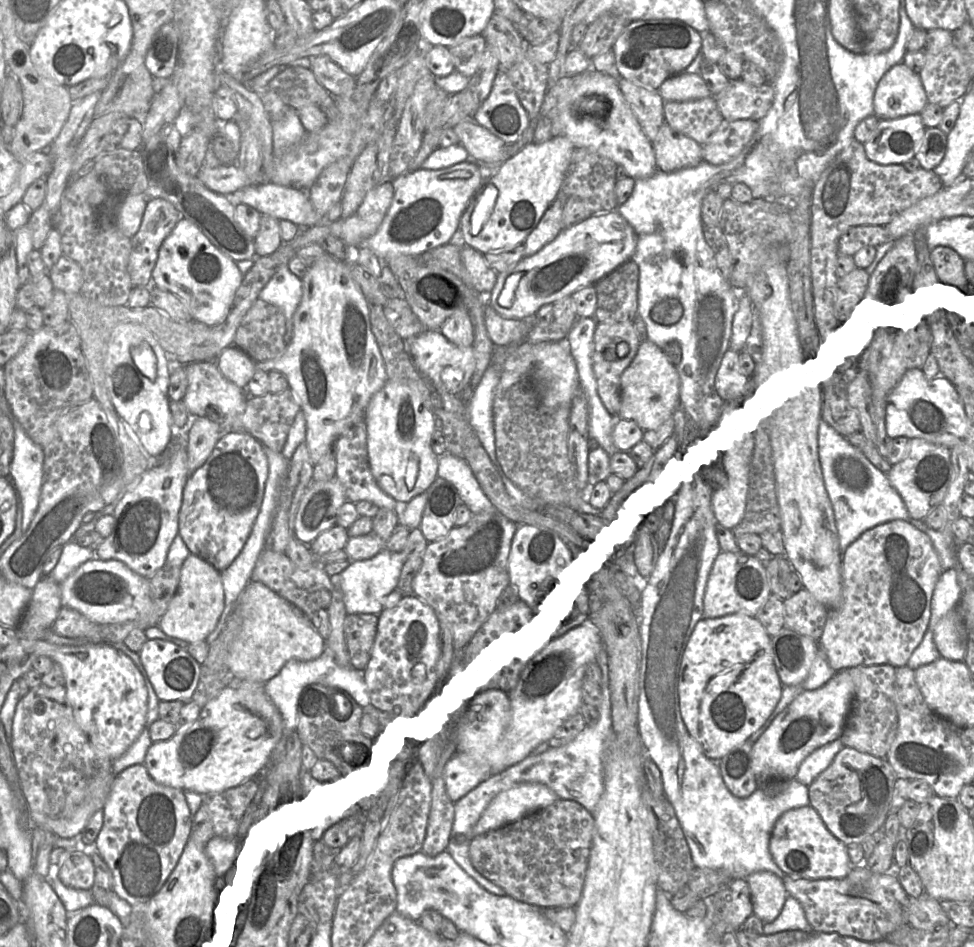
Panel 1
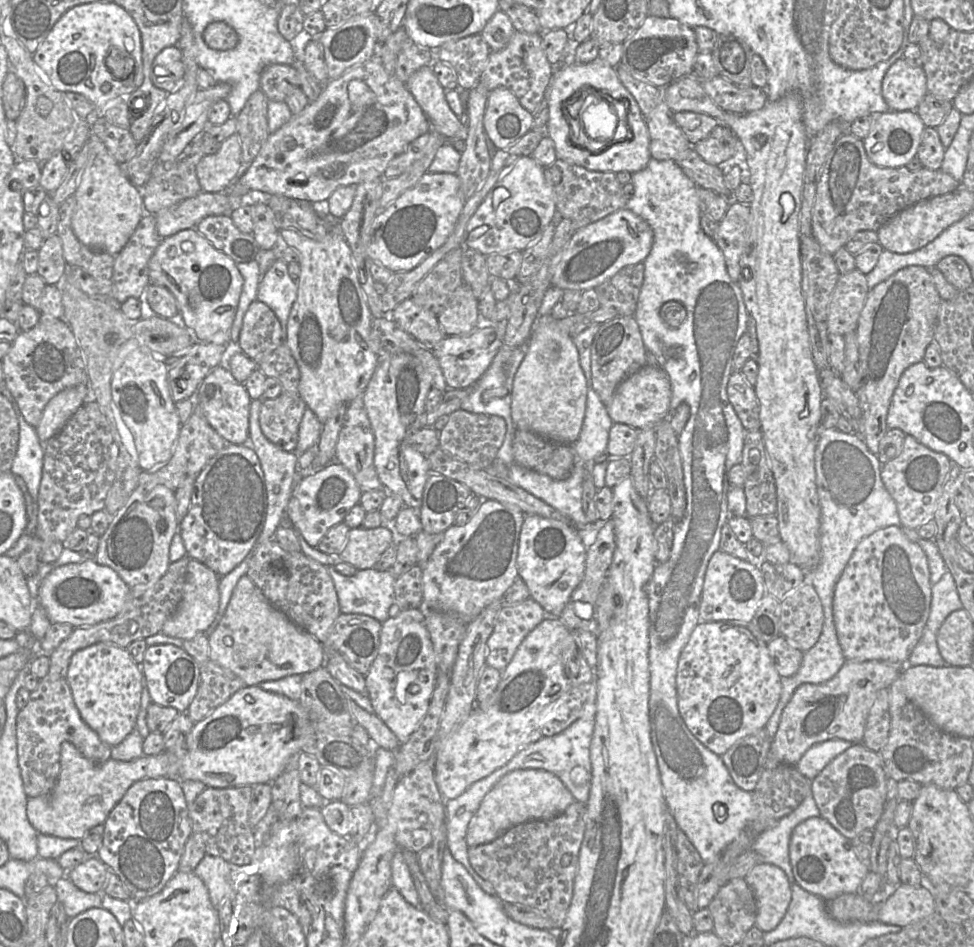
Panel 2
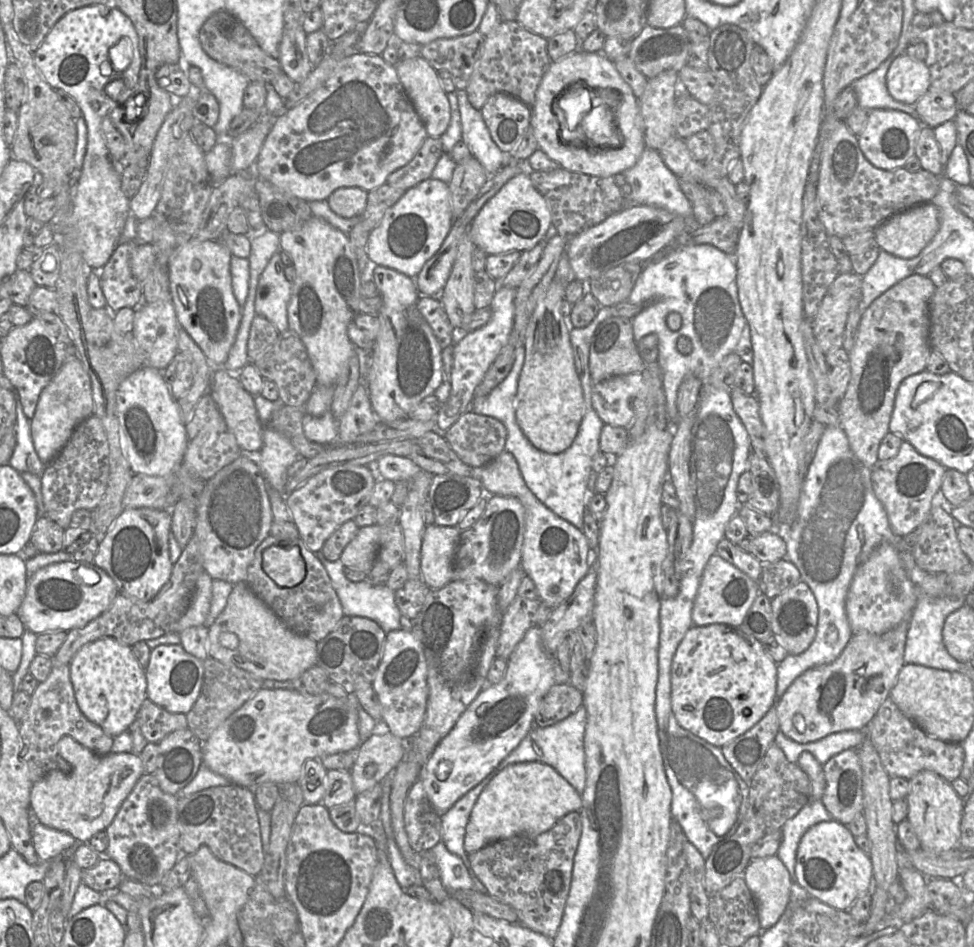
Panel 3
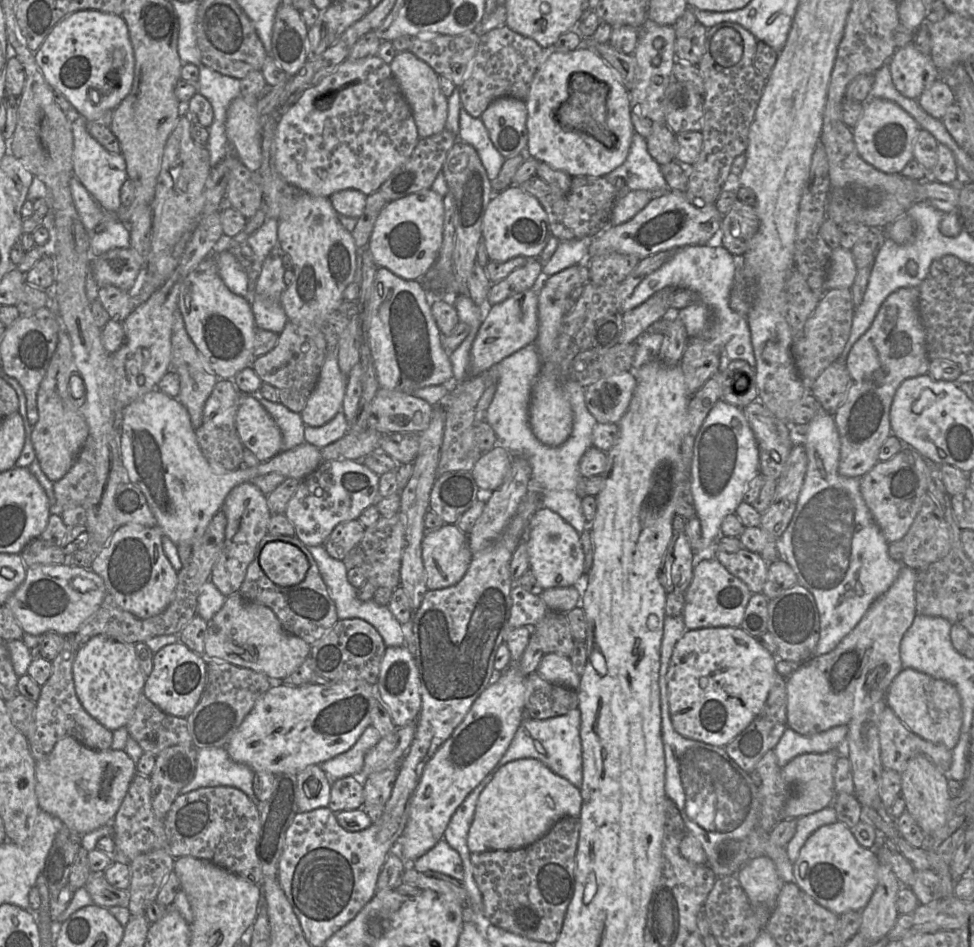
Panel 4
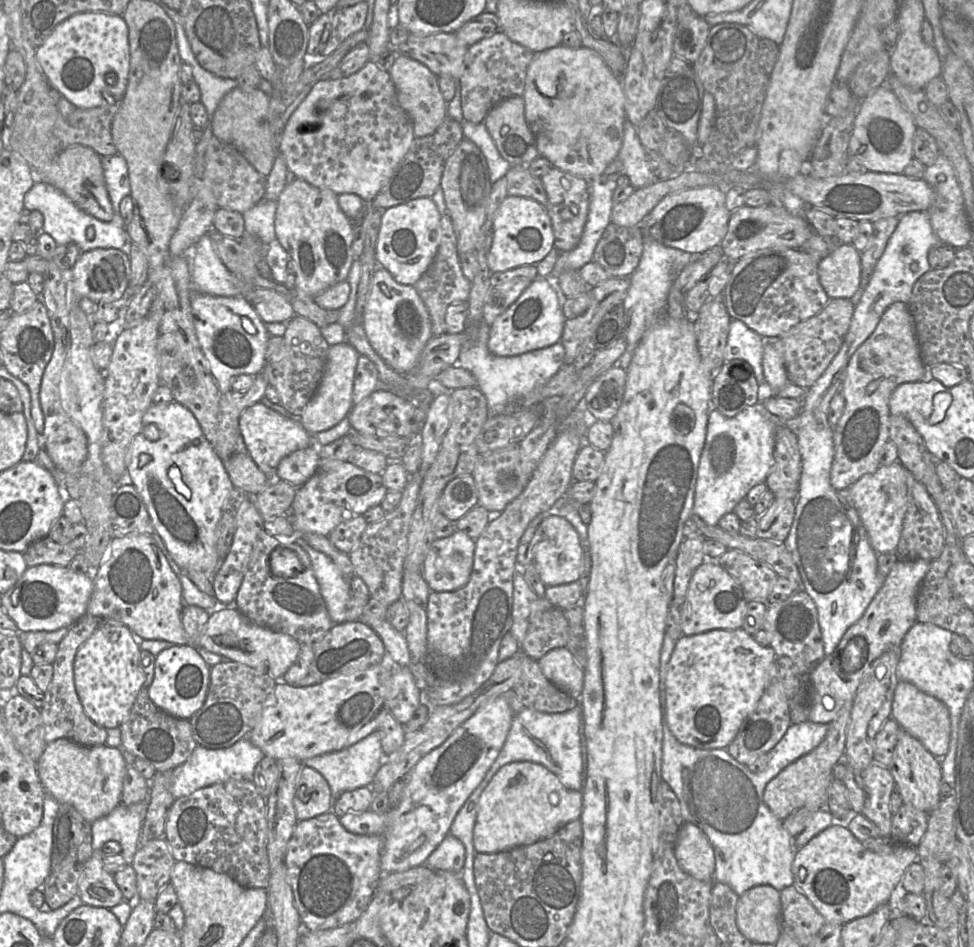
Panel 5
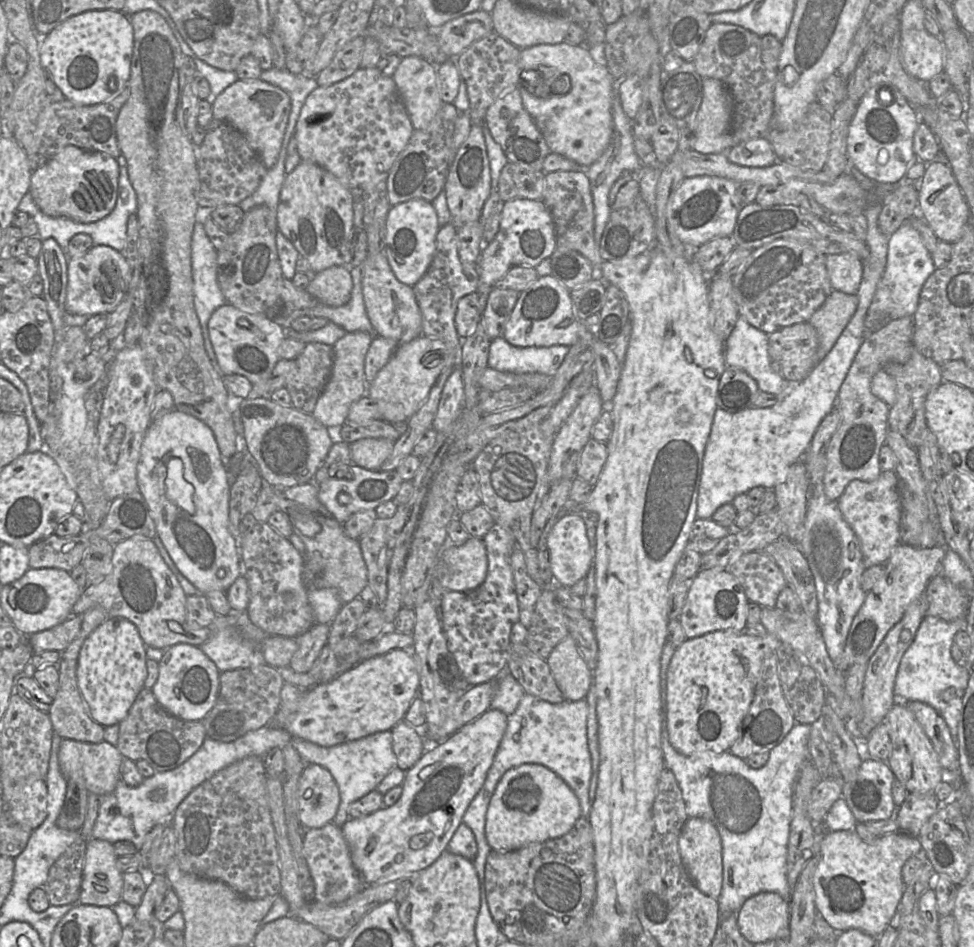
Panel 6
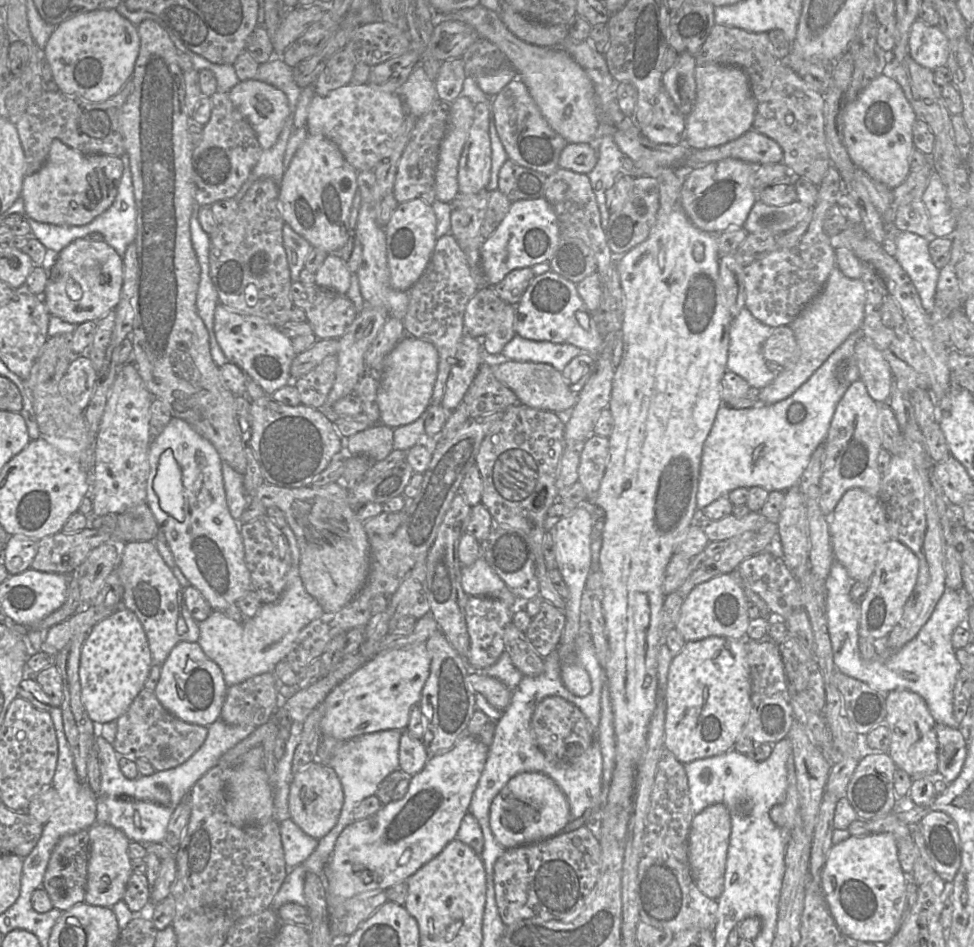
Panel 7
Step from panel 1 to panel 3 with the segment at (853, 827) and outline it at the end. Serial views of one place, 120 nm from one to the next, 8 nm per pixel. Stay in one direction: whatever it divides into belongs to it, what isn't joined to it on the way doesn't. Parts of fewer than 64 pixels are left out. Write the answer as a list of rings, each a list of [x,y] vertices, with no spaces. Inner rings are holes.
[[[848,749],[835,755],[823,765],[823,770],[826,788],[821,801],[833,820],[847,825],[858,813],[863,813],[863,773],[857,749]]]

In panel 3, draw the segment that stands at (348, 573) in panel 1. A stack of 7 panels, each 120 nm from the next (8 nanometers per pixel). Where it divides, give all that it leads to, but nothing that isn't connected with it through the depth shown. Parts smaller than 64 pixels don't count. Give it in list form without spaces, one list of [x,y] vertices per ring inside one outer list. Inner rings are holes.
[[[321,552],[315,555],[323,564],[332,586],[340,600],[344,616],[360,616],[375,621],[385,633],[401,629],[401,613],[395,603],[395,591],[392,591],[385,584],[372,585],[367,580],[352,582],[348,580],[344,573],[344,565],[339,561],[327,560]]]

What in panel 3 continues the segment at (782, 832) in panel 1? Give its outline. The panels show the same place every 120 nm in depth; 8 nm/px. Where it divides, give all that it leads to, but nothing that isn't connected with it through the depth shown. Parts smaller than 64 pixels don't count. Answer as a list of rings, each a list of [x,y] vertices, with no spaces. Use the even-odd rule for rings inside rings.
[[[837,820],[819,822],[802,836],[796,854],[796,882],[811,897],[839,910],[848,910],[866,893],[873,895],[873,866],[869,854],[856,844],[855,837],[846,825]]]

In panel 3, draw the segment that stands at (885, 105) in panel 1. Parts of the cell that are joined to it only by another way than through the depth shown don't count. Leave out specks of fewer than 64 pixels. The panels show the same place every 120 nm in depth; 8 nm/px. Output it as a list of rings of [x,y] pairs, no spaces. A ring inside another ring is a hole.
[[[906,53],[892,62],[886,74],[889,94],[907,105],[915,105],[929,90],[930,83],[930,72],[925,62]]]

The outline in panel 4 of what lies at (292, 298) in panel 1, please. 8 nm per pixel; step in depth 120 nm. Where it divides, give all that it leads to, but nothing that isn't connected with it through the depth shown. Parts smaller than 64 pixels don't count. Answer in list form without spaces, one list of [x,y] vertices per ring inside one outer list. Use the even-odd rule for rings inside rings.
[[[277,243],[266,257],[255,284],[251,304],[256,327],[278,335],[289,321],[281,304],[282,293],[287,288],[284,283],[285,269],[282,264],[284,254]]]

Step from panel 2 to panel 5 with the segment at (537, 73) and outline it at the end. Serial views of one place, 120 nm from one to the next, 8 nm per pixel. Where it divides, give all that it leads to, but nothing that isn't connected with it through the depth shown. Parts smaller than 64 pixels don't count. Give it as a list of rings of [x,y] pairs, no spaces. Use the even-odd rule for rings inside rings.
[[[502,31],[469,46],[464,60],[464,71],[459,78],[464,120],[483,122],[489,110],[498,102],[511,96],[522,96],[527,68],[534,56],[532,50],[510,40]]]

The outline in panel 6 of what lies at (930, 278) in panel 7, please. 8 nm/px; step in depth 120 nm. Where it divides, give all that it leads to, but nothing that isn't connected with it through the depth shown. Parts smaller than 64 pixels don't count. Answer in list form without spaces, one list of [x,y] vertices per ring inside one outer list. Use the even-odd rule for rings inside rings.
[[[910,221],[904,222],[889,237],[886,266],[865,318],[866,337],[867,333],[880,329],[892,319],[912,317],[918,307],[921,289],[935,269],[931,254],[926,249],[920,234]]]

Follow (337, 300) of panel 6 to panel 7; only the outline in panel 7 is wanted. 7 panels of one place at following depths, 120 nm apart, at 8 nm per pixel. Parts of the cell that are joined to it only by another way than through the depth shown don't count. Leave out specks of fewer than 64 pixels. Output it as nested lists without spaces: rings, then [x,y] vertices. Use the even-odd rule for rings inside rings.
[[[328,254],[315,272],[315,285],[346,294],[350,288],[350,277],[351,273],[341,257]]]

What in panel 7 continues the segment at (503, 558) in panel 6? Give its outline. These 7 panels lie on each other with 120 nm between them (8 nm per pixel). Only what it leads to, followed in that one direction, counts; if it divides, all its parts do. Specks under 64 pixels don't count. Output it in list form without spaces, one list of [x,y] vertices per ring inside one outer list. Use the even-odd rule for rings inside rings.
[[[469,596],[465,606],[465,619],[470,639],[470,646],[466,662],[474,671],[481,671],[497,662],[505,645],[504,629],[512,622],[513,612],[517,608],[510,608],[502,601],[487,596]]]

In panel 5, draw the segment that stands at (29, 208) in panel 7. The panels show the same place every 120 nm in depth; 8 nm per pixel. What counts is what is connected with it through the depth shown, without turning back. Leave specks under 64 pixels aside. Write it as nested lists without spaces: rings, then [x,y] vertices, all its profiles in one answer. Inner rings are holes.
[[[72,145],[59,152],[45,170],[37,173],[37,179],[64,193],[79,209],[100,221],[110,222],[114,210],[105,184],[101,156],[91,148]]]

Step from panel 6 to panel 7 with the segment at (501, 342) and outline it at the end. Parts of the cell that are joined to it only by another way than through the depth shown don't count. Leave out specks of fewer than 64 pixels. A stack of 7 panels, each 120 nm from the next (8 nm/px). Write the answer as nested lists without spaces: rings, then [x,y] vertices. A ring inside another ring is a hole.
[[[515,335],[500,354],[510,361],[547,364],[561,373],[574,357],[582,353],[580,348],[569,343],[533,341]]]

